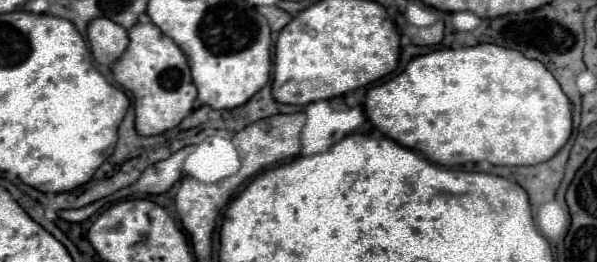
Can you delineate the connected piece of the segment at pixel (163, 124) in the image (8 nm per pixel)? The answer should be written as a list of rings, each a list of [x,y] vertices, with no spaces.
[[[139,22],[129,30],[129,46],[115,62],[113,78],[133,94],[135,130],[141,136],[157,136],[175,128],[185,116],[191,114],[197,100],[197,88],[193,86],[183,52],[151,22]]]

